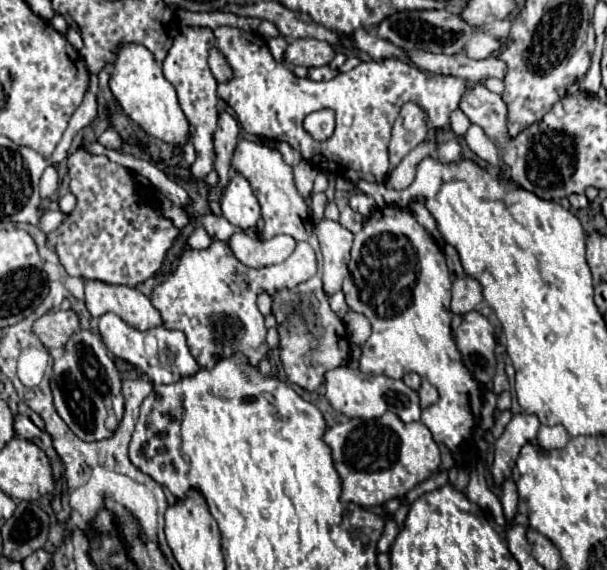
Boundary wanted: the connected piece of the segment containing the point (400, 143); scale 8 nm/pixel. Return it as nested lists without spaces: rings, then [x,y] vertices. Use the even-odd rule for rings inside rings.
[[[408,101],[402,105],[398,119],[392,127],[392,141],[390,141],[390,167],[394,169],[404,155],[408,155],[418,143],[428,137],[426,113],[416,103]]]

